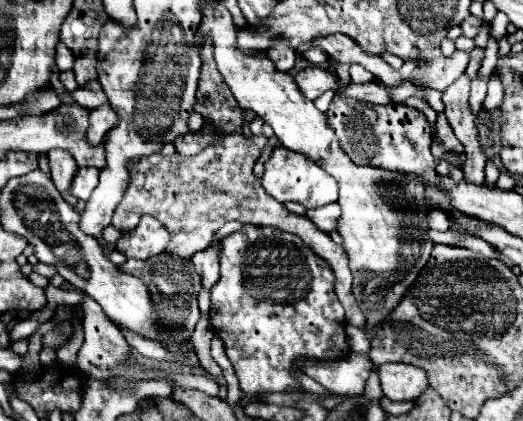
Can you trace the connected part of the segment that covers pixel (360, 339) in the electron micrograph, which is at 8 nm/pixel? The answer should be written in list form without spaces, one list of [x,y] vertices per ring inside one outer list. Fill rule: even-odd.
[[[346,325],[346,333],[348,333],[348,343],[350,343],[350,349],[352,353],[368,353],[370,351],[370,341],[368,341],[368,335],[354,327],[354,325]]]

